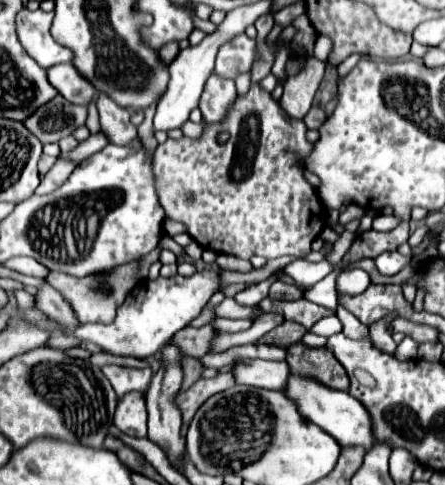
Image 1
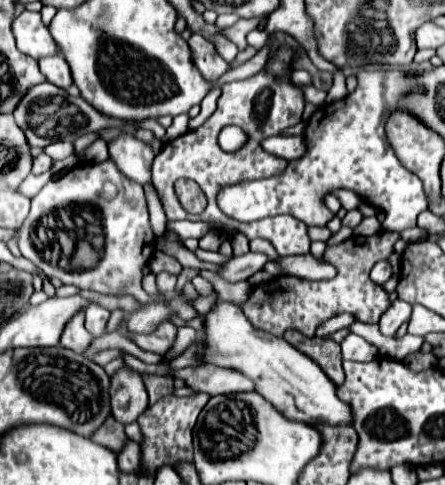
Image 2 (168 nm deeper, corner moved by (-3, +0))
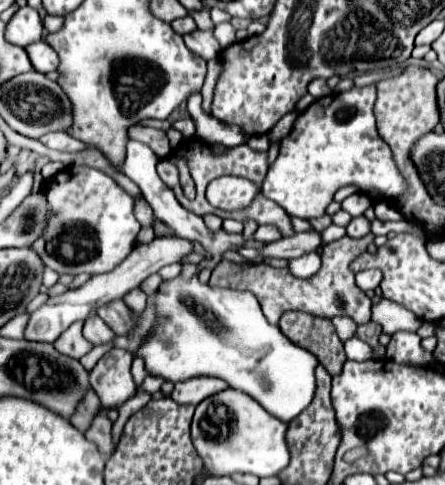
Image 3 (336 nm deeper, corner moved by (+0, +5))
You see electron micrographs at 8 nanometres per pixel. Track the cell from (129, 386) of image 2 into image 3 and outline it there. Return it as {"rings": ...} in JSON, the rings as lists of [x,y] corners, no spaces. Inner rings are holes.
{"rings":[[[111,348],[89,372],[91,388],[97,392],[105,408],[121,406],[135,394],[137,388],[131,378],[131,362],[133,354],[119,348]]]}

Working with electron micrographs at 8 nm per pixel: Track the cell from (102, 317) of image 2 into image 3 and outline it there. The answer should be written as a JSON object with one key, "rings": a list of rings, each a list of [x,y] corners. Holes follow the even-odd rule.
{"rings":[[[93,316],[89,320],[85,320],[85,326],[83,326],[83,336],[93,344],[93,346],[99,346],[99,344],[107,344],[115,338],[113,330],[99,318],[99,316]]]}

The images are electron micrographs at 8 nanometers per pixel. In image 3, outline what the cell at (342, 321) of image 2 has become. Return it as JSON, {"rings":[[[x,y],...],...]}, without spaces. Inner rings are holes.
{"rings":[[[333,318],[333,324],[337,328],[337,336],[341,338],[341,342],[347,342],[349,338],[355,336],[355,330],[357,330],[357,324],[351,320],[351,318]]]}

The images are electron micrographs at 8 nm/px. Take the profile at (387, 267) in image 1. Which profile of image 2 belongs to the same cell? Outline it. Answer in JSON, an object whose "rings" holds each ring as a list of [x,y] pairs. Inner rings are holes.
{"rings":[[[378,261],[370,273],[370,279],[378,285],[384,285],[392,277],[392,265],[390,261]]]}

